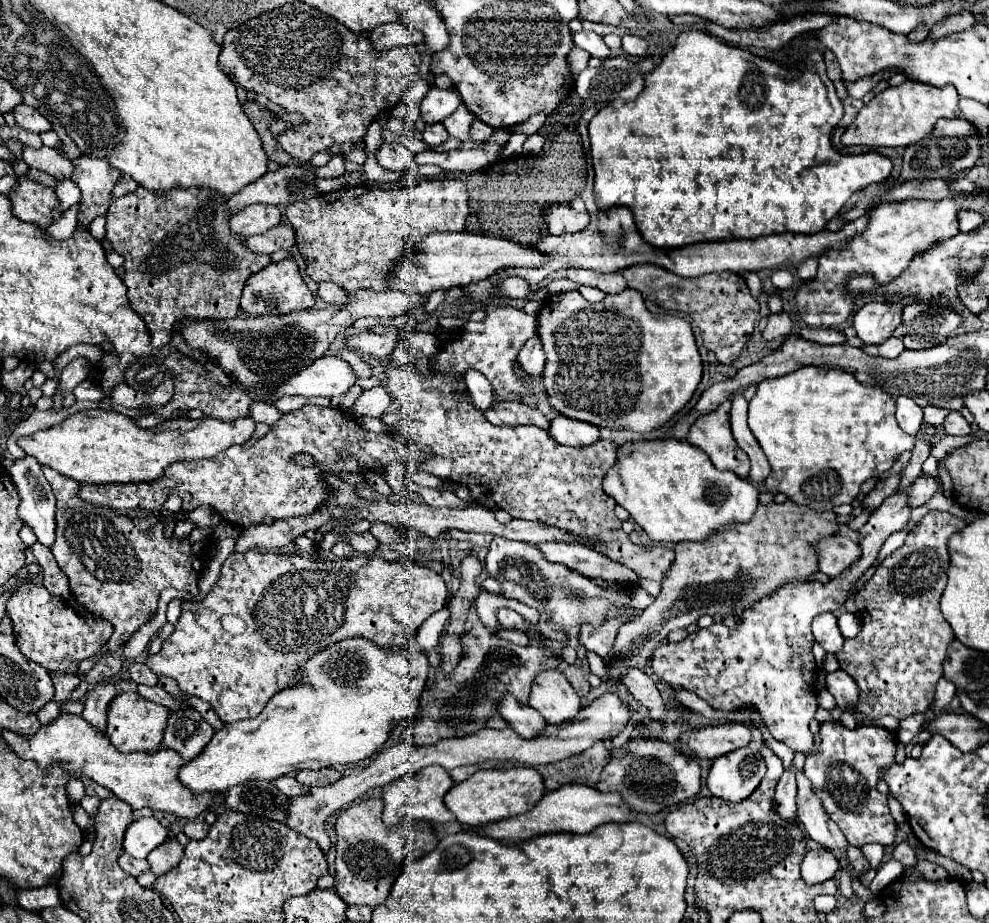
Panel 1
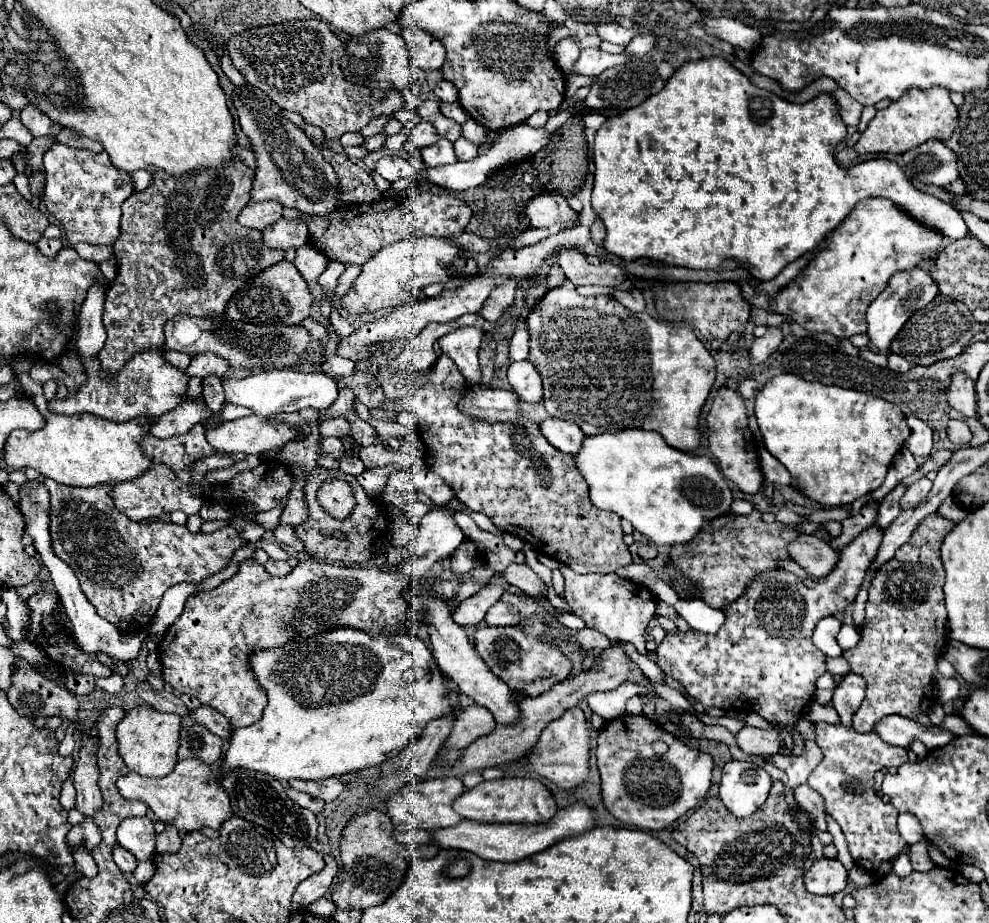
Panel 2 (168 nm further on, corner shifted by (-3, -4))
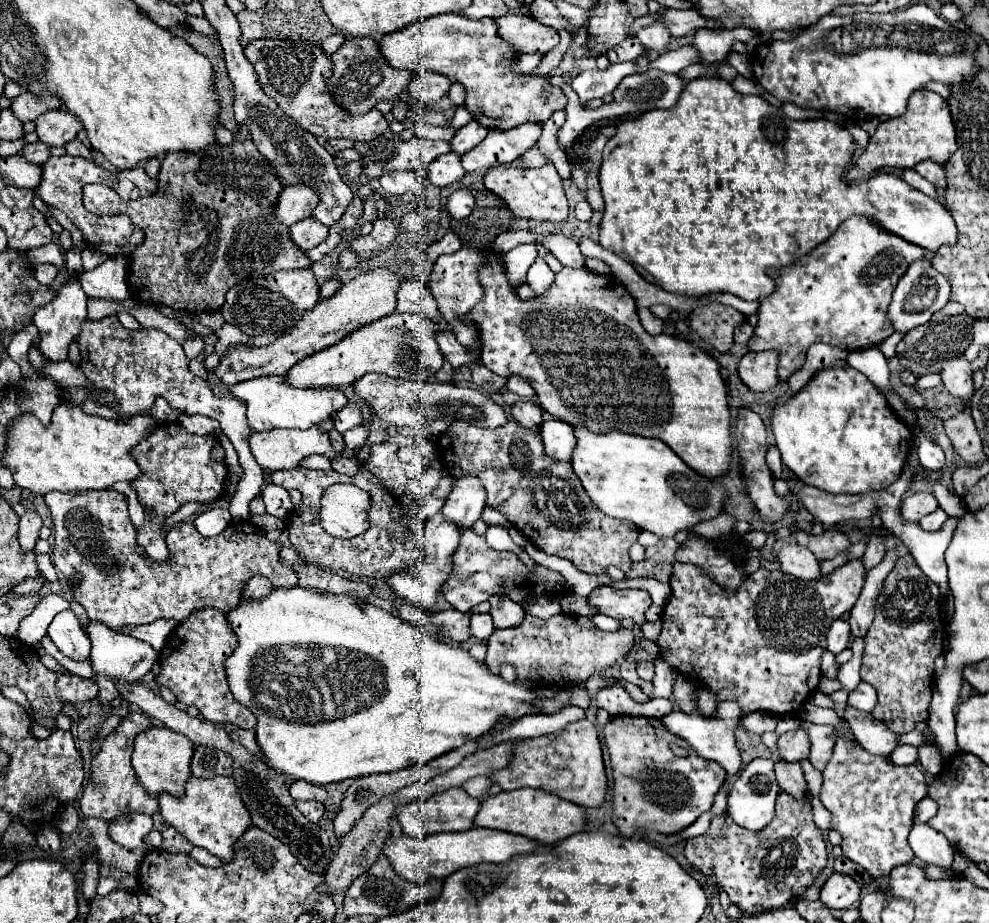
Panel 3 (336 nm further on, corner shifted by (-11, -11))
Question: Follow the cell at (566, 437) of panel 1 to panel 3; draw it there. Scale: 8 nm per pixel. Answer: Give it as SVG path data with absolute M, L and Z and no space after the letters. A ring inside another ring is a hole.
M544 421L542 423L542 439L544 439L544 451L558 459L558 461L570 461L572 451L576 449L576 435L574 427L564 421Z

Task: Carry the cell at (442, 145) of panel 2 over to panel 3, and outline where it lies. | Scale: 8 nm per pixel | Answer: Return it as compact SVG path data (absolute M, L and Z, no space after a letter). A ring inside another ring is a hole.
M446 153L446 155L440 155L436 161L432 161L430 165L430 181L436 185L436 187L448 187L452 183L458 183L462 181L464 177L464 167L462 167L462 161L460 161L460 155L456 153Z

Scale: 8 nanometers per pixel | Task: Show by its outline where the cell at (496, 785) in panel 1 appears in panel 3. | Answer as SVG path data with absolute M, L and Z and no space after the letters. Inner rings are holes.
M522 787L516 791L502 791L494 797L484 799L480 803L480 811L474 817L474 825L518 833L518 835L524 835L542 843L554 843L568 835L584 831L586 817L584 817L582 807L570 801L562 803L562 799L558 799L556 795L550 795L540 789L532 789L532 787Z

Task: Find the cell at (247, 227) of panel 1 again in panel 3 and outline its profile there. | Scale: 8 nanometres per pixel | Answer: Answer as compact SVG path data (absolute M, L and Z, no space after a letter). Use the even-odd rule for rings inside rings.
M304 185L284 187L272 209L272 217L282 225L298 223L298 221L310 217L312 209L316 207L316 201L318 201L316 193Z

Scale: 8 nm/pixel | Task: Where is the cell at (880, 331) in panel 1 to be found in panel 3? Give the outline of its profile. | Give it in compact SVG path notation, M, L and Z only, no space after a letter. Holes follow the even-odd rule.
M928 259L916 261L900 277L900 281L892 293L892 301L888 305L888 319L894 327L894 331L908 333L910 329L914 329L918 325L928 323L932 319L932 315L948 303L948 297L950 297L950 285L946 281L946 277L936 273L936 269L932 267L932 263Z

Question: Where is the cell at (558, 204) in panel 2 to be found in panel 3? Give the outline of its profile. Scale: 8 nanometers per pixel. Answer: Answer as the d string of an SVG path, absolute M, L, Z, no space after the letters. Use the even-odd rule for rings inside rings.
M546 163L536 169L518 169L518 167L492 167L484 175L484 187L500 195L508 209L522 219L534 219L534 221L550 221L550 223L562 223L568 217L568 199L564 195L562 179L552 163Z

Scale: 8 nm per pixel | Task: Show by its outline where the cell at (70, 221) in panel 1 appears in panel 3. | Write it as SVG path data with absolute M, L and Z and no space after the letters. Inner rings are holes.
M40 263L34 267L34 273L36 273L36 279L42 283L42 285L52 285L58 269L50 263Z

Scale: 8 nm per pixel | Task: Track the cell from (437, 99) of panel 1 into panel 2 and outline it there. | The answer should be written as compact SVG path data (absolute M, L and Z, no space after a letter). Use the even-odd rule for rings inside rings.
M420 120L420 122L414 126L414 130L410 132L408 140L404 142L404 150L406 150L408 154L420 152L420 150L432 146L438 138L440 138L440 136L436 134L434 126L432 126L430 122L426 122L426 120Z

